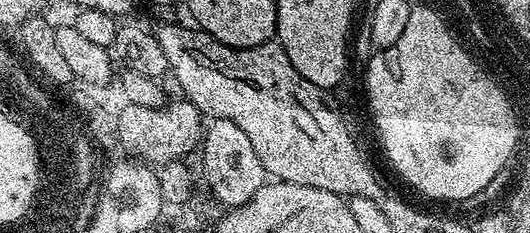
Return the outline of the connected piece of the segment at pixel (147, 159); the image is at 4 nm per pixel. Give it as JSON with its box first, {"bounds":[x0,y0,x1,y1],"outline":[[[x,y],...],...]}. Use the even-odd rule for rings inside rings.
{"bounds":[116,97,205,165],"outline":[[[176,97],[175,100],[164,102],[162,107],[146,107],[145,105],[133,105],[124,102],[119,107],[122,115],[120,127],[116,133],[118,135],[117,143],[124,147],[128,156],[134,157],[136,160],[142,160],[148,165],[158,165],[160,163],[168,163],[174,159],[183,159],[191,150],[198,148],[201,143],[201,132],[205,127],[204,116],[187,99]]]}

